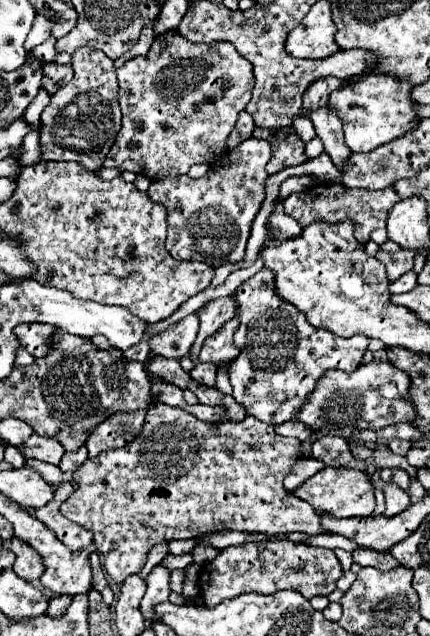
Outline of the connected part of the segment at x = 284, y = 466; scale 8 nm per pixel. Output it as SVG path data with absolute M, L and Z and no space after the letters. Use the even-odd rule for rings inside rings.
M153 402L147 408L141 434L125 448L107 450L87 460L81 470L73 472L77 490L61 504L61 514L75 524L93 532L93 544L101 552L103 566L115 582L123 582L129 574L141 572L147 552L163 540L199 538L219 530L245 530L263 534L305 532L321 534L319 520L309 504L301 504L297 496L285 490L283 478L301 458L301 440L285 438L275 432L273 424L261 422L247 414L241 422L201 422L177 406Z

